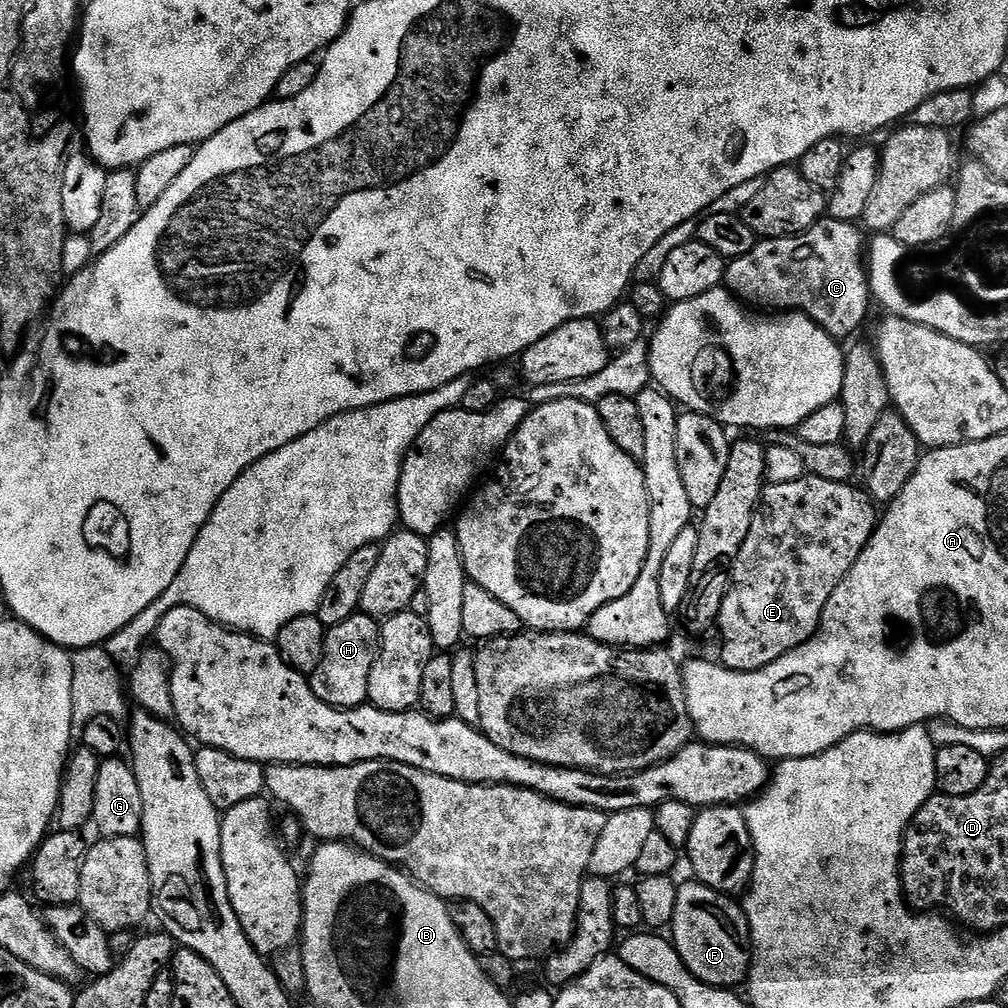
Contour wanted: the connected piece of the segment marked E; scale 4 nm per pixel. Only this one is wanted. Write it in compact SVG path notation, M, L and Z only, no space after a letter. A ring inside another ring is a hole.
M805 474L802 478L798 478L798 482L768 484L765 487L763 494L760 495L759 505L752 519L750 534L746 534L746 542L742 542L742 550L738 550L738 558L732 563L728 593L722 602L722 610L720 611L718 633L720 632L720 640L724 645L720 648L721 657L719 656L719 659L725 668L733 668L736 672L753 672L759 668L765 668L770 662L782 658L787 652L792 652L798 646L805 644L820 629L820 619L826 610L826 602L830 602L830 594L834 594L834 590L843 582L846 574L850 574L854 562L858 562L862 550L871 542L878 523L877 501L873 500L863 487L857 486L855 488L854 485L855 483L852 482L846 484L826 482L826 478Z

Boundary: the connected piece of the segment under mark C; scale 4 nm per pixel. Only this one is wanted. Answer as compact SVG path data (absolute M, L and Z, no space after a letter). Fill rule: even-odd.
M825 218L796 236L757 239L750 254L727 261L724 284L727 291L749 305L760 303L768 310L802 312L837 342L844 342L863 326L868 304L873 303L863 235L859 223Z

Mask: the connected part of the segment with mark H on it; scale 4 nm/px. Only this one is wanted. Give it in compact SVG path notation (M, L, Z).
M357 614L346 618L346 622L338 622L338 626L327 629L324 633L324 649L322 662L318 670L310 674L310 683L314 694L331 708L358 708L368 704L370 690L370 674L376 661L376 650L380 647L380 624L371 616Z

